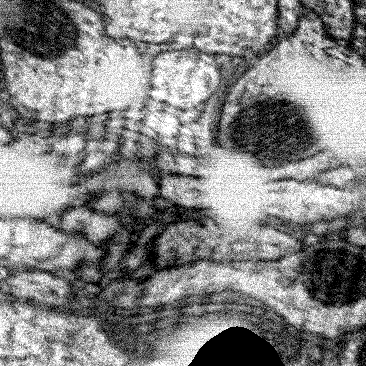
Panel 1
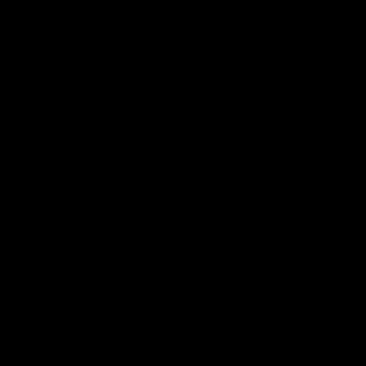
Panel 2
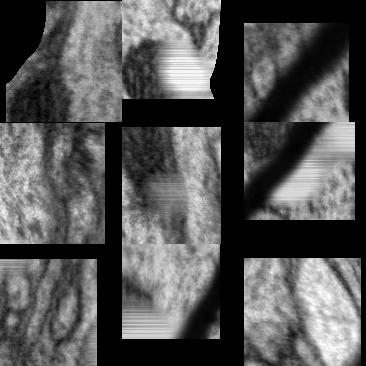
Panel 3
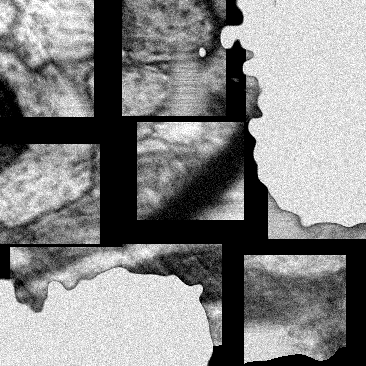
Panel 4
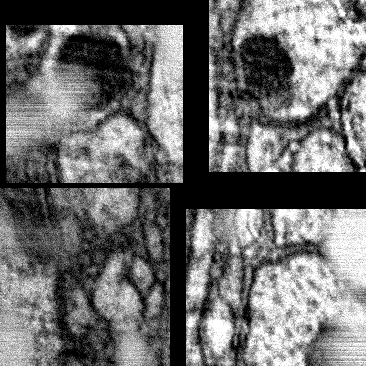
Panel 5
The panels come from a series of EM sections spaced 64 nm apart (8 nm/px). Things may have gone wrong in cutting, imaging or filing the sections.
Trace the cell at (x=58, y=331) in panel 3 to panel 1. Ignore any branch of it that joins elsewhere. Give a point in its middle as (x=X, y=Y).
(x=339, y=176)

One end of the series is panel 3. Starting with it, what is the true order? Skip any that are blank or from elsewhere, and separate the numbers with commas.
3, 4, 1, 5

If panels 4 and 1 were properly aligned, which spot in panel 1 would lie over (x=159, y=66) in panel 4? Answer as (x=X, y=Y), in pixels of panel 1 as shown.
(x=214, y=59)

